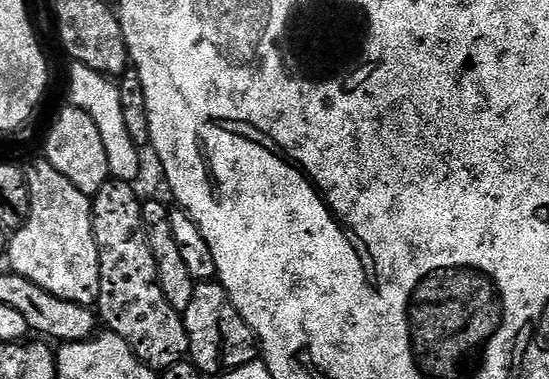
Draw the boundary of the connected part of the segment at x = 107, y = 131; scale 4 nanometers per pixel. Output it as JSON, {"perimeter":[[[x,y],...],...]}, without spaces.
{"perimeter":[[[76,63],[73,68],[72,80],[68,83],[71,106],[84,110],[94,121],[94,125],[98,125],[98,133],[102,133],[102,143],[106,145],[111,178],[122,183],[135,184],[140,175],[141,148],[132,140],[126,129],[119,86],[109,76],[90,69],[85,63]]]}

